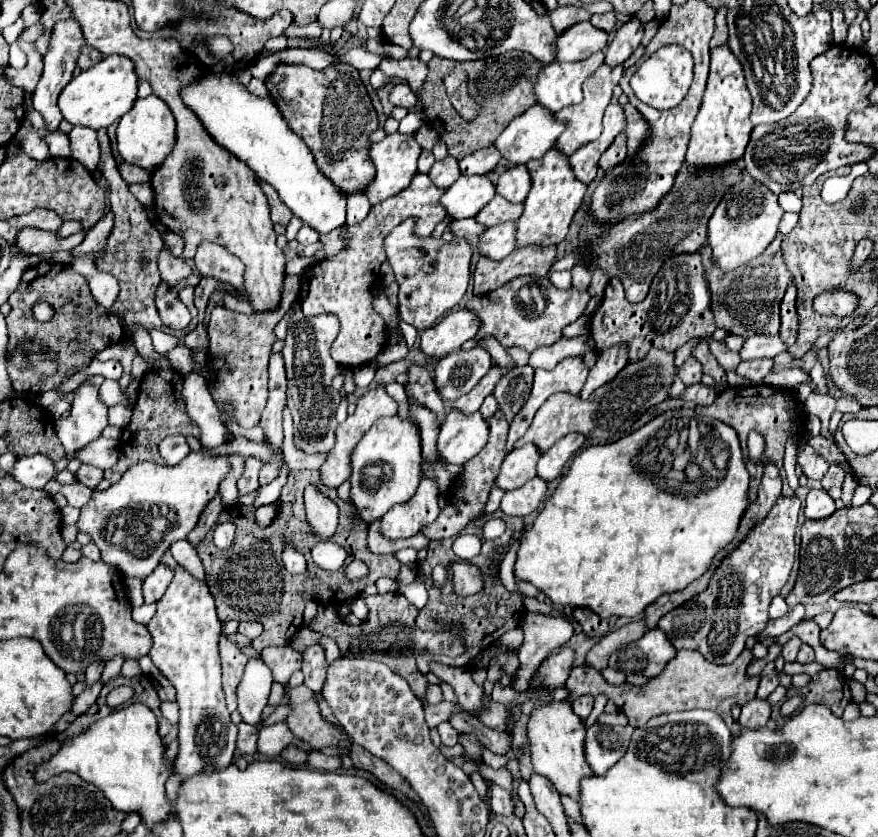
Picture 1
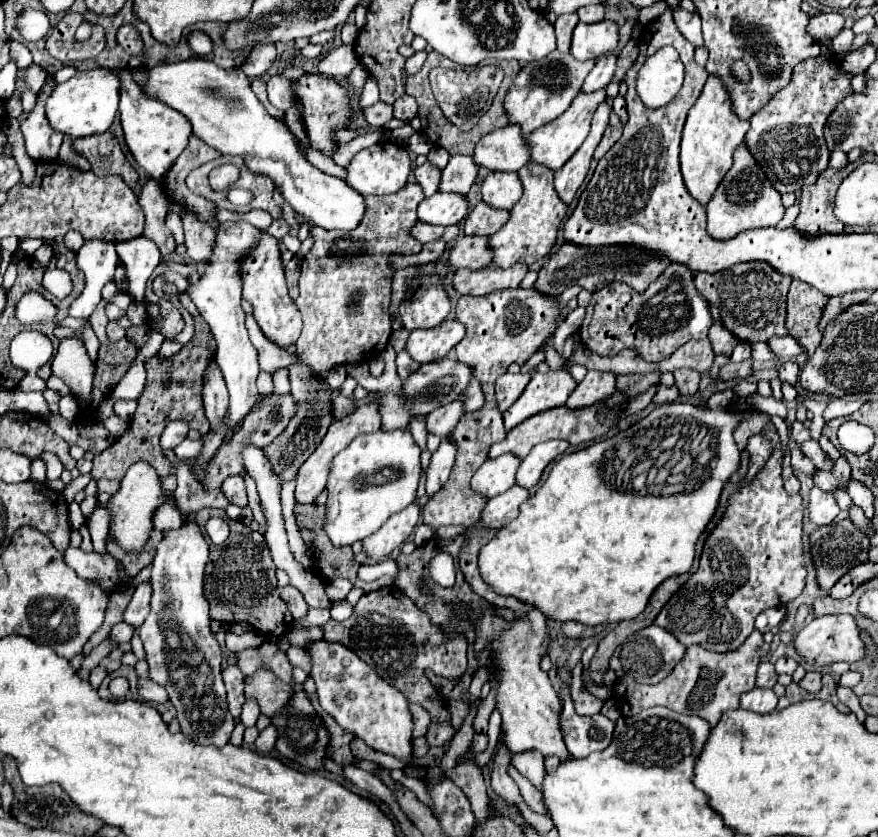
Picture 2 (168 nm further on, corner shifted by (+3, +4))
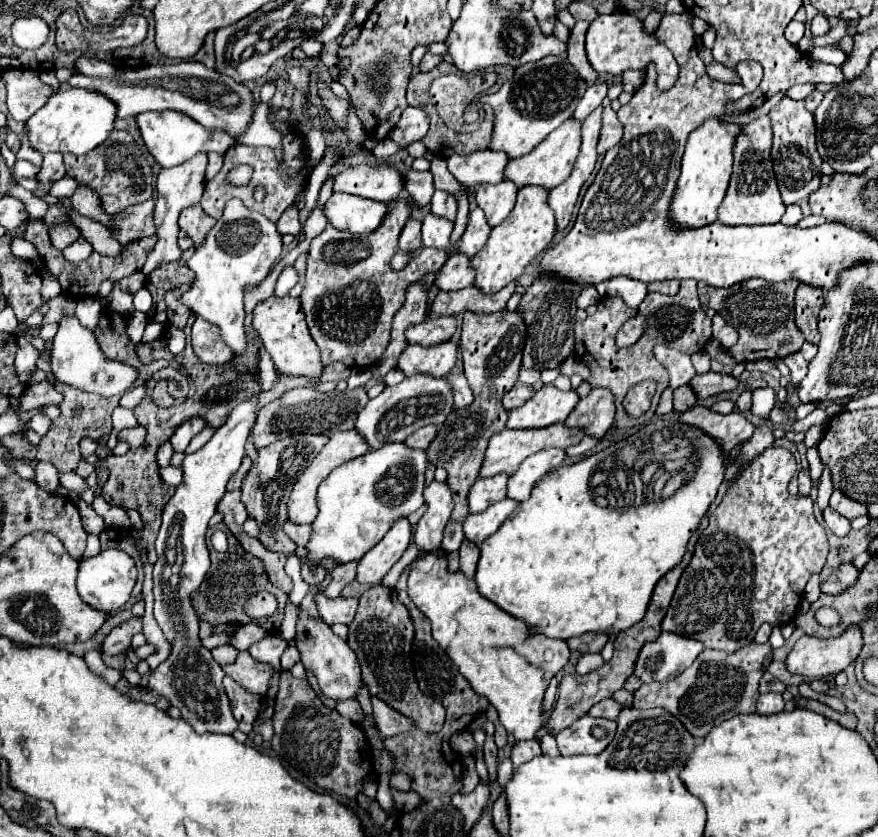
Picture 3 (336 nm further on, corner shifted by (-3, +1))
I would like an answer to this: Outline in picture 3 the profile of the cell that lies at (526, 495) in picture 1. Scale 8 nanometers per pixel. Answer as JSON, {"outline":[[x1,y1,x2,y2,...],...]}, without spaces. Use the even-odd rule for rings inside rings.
{"outline":[[506,497,494,505,490,505,486,511,470,515,464,521,464,537,476,545,480,545,484,539,488,539,490,535,494,535,502,523,512,515,512,511,518,507,520,503,516,503,514,499]]}

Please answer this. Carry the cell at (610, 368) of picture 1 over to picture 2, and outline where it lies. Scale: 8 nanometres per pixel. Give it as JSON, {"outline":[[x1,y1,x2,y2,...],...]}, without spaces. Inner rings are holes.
{"outline":[[590,370,586,374,586,378,570,394,566,408,578,410,578,408,586,408,586,406,592,406,596,402,608,400,614,394,614,382,616,382,614,374]]}

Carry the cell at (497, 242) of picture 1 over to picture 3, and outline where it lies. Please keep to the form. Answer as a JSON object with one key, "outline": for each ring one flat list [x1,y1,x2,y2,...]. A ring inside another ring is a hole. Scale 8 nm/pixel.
{"outline":[[452,253,442,269,436,273,436,287,442,291,454,291,454,289,464,289,474,283,476,271,472,267,472,259,464,253]]}

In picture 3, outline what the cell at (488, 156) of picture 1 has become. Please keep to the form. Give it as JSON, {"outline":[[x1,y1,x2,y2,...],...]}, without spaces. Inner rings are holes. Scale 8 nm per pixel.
{"outline":[[436,191,432,201,430,201,430,209,436,215,444,215,448,219,454,221,456,217,456,209,458,209,458,199,454,195,448,195,448,191]]}

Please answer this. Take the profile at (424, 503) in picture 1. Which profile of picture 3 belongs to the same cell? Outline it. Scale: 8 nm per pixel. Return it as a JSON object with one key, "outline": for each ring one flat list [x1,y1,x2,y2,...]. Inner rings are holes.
{"outline":[[398,519,388,535,384,535,384,539,372,547,372,551,368,551,368,555,364,555,358,563,358,573,356,579,360,583,380,583,382,577,392,569,392,565,402,557,402,553,406,551,406,547,410,545,412,539,412,527,410,521]]}

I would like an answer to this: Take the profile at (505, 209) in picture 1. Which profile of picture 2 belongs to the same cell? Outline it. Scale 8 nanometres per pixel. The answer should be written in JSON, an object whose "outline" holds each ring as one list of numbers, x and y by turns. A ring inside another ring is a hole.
{"outline":[[478,202,464,220,464,234,468,236,492,236,506,224,508,210,494,210]]}

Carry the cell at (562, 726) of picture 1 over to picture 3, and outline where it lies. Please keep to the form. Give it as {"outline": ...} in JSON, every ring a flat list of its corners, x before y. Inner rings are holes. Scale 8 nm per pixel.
{"outline":[[442,549,430,553,420,551,418,559,410,565,408,595,416,603,416,607,432,621,432,637,448,653,448,657,452,657,460,673,472,683,472,689,476,689,476,693,484,695,496,707,500,723,506,727,508,735,512,735,516,741,536,739,536,733,546,725,546,711,542,709,542,703,548,681,570,659,570,649,566,641,550,639,542,633,532,633,532,627,526,621,512,617,498,605,482,597,472,579,464,577,460,571,448,573]]}

